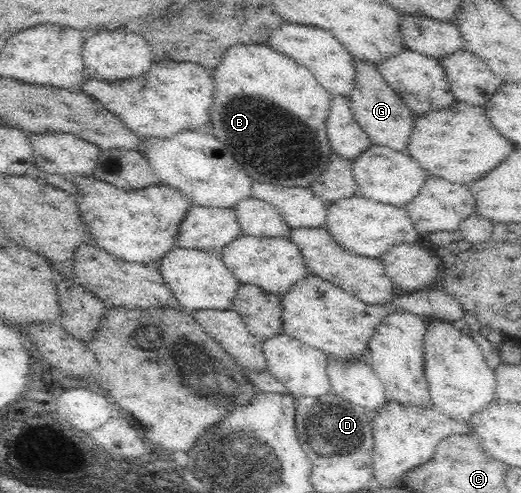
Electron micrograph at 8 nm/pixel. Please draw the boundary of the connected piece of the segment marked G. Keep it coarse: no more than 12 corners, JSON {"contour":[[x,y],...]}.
{"contour":[[357,60],[349,102],[375,145],[407,153],[415,113]]}

